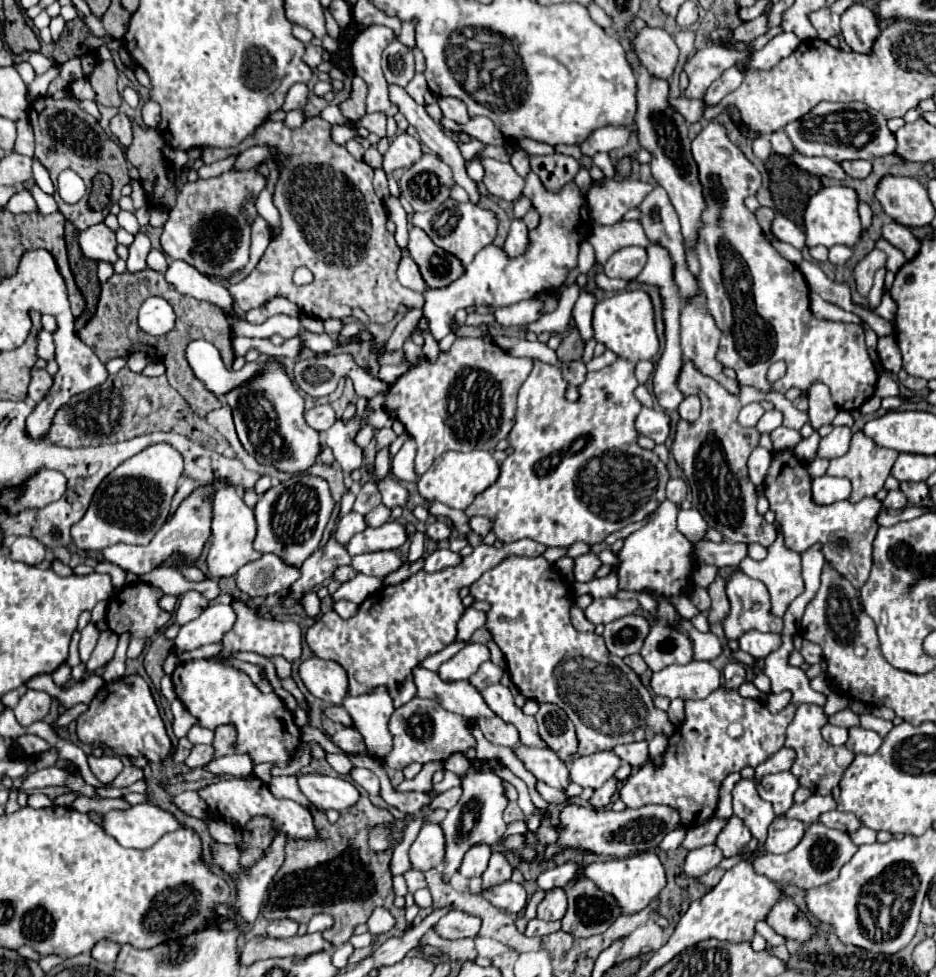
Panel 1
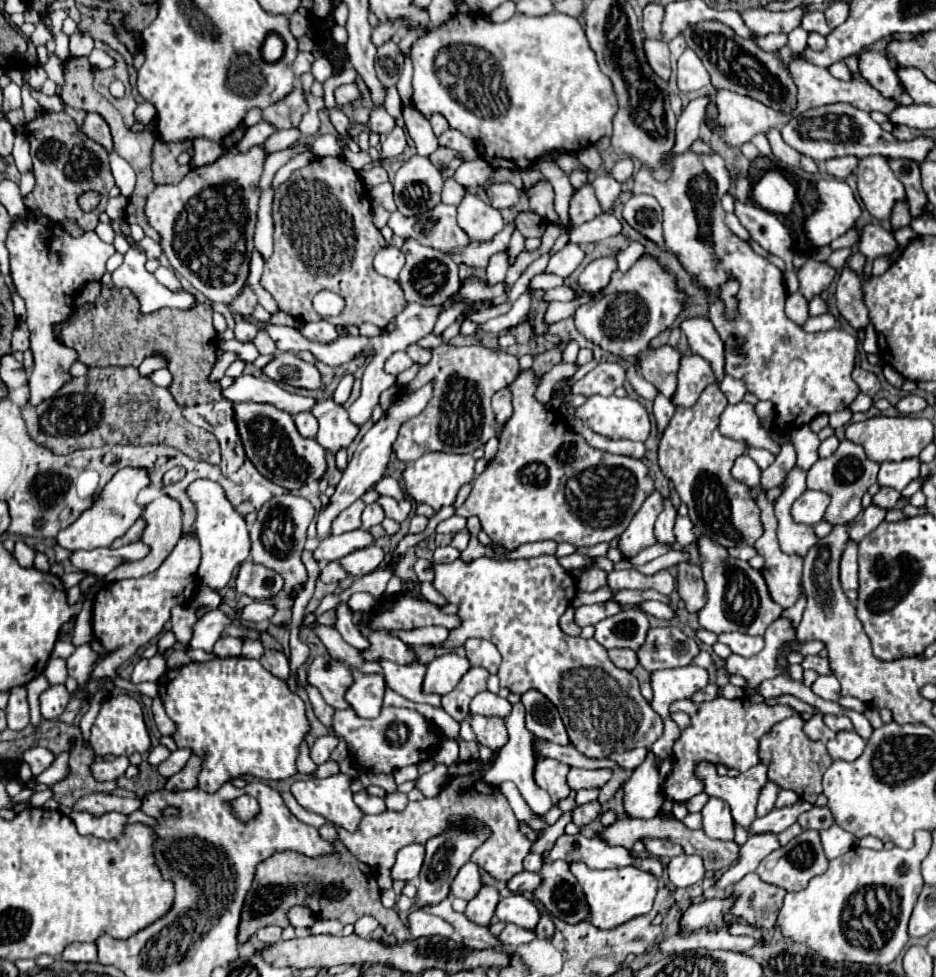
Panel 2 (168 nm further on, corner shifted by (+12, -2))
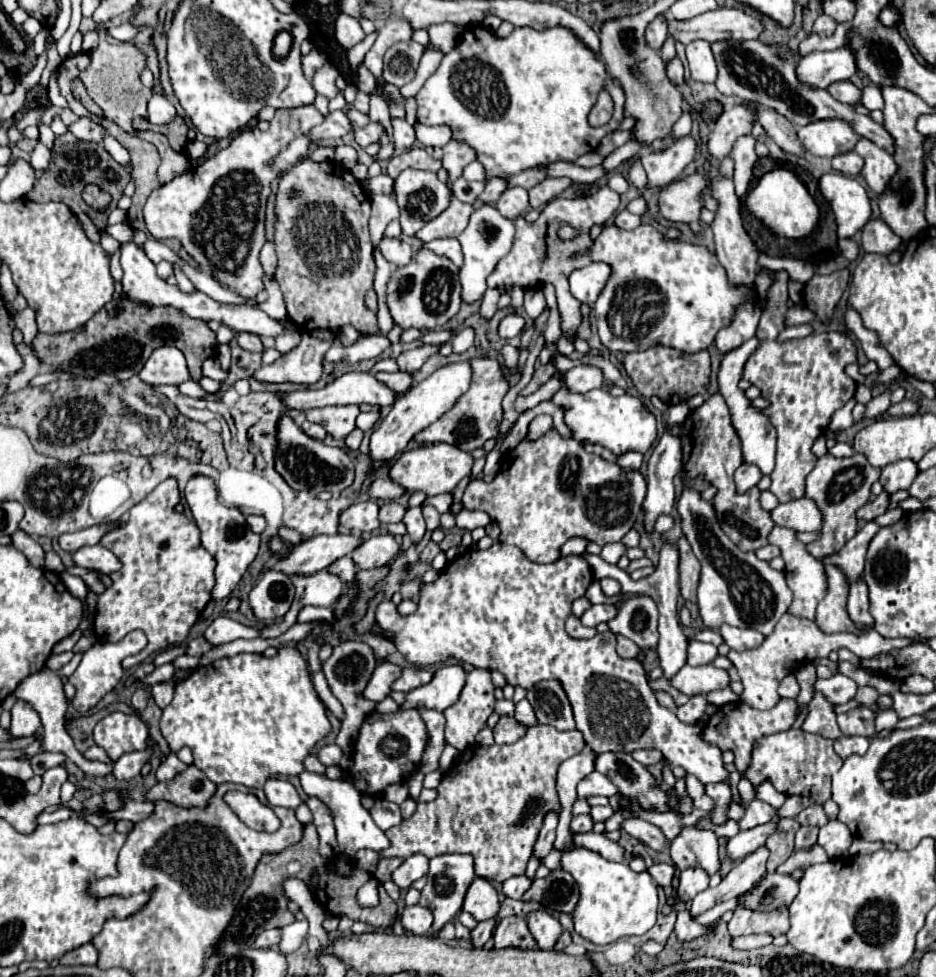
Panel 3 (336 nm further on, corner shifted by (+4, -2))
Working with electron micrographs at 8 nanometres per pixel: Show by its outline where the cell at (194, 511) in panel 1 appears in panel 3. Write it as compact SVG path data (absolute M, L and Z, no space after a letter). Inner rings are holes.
M84 546L78 552L72 554L72 560L76 566L80 568L88 568L88 570L98 570L102 574L112 574L114 570L118 570L120 562L118 558L106 550L104 546Z

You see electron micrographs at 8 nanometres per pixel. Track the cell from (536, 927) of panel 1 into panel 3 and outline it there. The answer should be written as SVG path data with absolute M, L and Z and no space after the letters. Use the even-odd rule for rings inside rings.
M508 916L498 920L494 928L494 948L522 948L522 950L536 948L526 918Z

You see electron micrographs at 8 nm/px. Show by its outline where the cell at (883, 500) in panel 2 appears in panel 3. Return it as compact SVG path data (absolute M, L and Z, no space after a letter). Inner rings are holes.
M882 492L880 496L876 496L876 500L864 504L864 506L856 512L856 518L858 518L858 520L874 520L876 516L880 516L880 514L884 514L884 512L888 510L888 504L890 504L890 502L888 502L888 494Z

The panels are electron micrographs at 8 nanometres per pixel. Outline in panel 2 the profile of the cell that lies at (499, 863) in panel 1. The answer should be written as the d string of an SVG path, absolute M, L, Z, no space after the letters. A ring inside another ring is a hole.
M482 884L478 894L468 902L468 908L466 908L466 916L472 920L472 922L478 922L478 924L488 924L494 916L494 906L498 904L498 890L494 886L486 886Z

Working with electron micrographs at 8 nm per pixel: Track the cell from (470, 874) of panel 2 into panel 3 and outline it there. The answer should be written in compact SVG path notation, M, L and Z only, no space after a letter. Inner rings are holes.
M476 878L466 894L464 912L472 914L476 922L482 922L482 920L498 918L498 910L500 910L500 902L492 884L484 878Z

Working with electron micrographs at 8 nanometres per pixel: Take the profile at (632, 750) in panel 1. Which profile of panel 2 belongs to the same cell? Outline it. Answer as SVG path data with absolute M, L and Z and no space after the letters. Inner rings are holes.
M634 748L634 750L626 750L626 752L614 752L608 756L610 760L614 760L620 768L628 768L634 770L636 766L640 766L646 758L646 748Z

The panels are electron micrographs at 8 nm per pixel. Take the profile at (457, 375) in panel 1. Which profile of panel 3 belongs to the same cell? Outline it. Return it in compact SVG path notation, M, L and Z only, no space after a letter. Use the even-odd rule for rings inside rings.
M472 358L470 360L474 376L470 390L458 398L454 408L446 412L436 424L430 424L426 430L416 434L414 440L418 444L434 444L434 442L446 442L454 444L464 452L472 452L476 448L482 448L488 438L494 438L498 434L498 426L502 420L502 398L508 392L508 382L504 378L504 370L498 360L494 358Z

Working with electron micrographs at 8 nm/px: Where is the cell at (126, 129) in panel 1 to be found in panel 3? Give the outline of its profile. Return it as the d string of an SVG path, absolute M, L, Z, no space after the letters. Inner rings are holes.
M78 118L74 124L68 126L68 132L72 132L78 140L88 140L88 142L100 142L106 130L102 130L100 124L92 122L90 118Z

